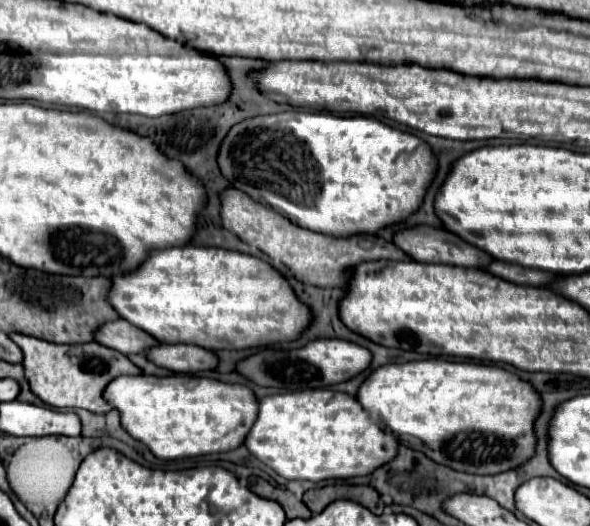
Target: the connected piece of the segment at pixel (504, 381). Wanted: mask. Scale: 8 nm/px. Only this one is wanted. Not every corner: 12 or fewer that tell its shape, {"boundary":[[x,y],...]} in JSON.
{"boundary":[[470,361],[378,367],[358,401],[454,471],[536,455],[542,397]]}

